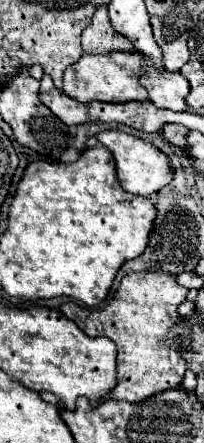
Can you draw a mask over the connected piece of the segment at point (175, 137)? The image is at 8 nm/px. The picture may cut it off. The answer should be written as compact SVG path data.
M165 125L163 127L163 133L165 133L165 139L179 147L179 149L185 149L185 135L187 135L187 127L181 127L181 125Z

